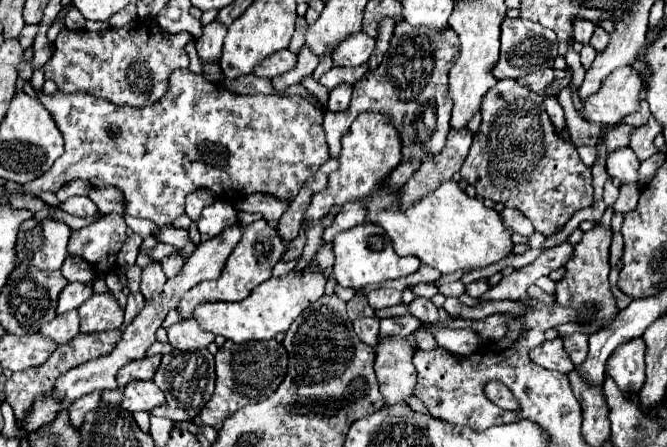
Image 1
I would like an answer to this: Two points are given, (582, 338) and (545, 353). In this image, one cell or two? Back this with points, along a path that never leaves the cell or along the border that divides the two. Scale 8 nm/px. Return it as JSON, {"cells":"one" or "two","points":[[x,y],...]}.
{"cells":"two","points":[[563,338],[565,351],[567,351],[569,357],[571,358],[571,361],[573,361],[573,363],[576,366]]}

